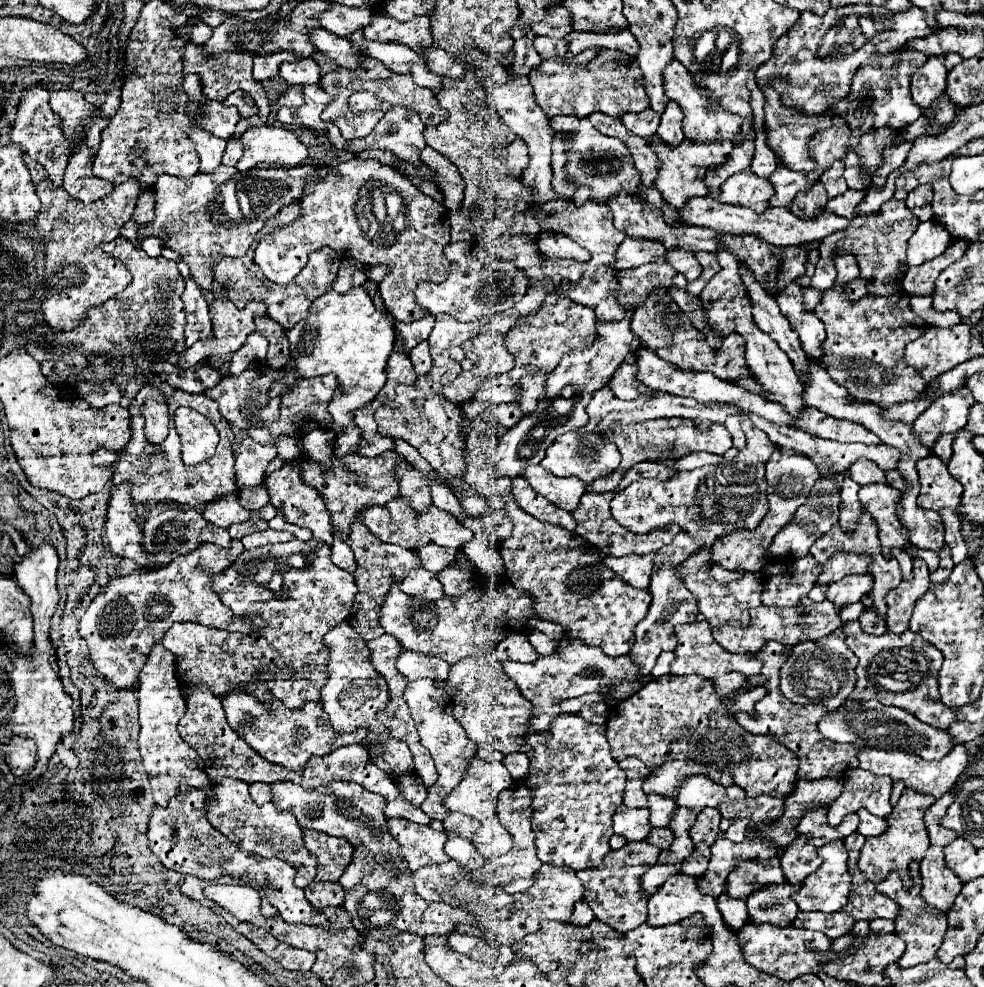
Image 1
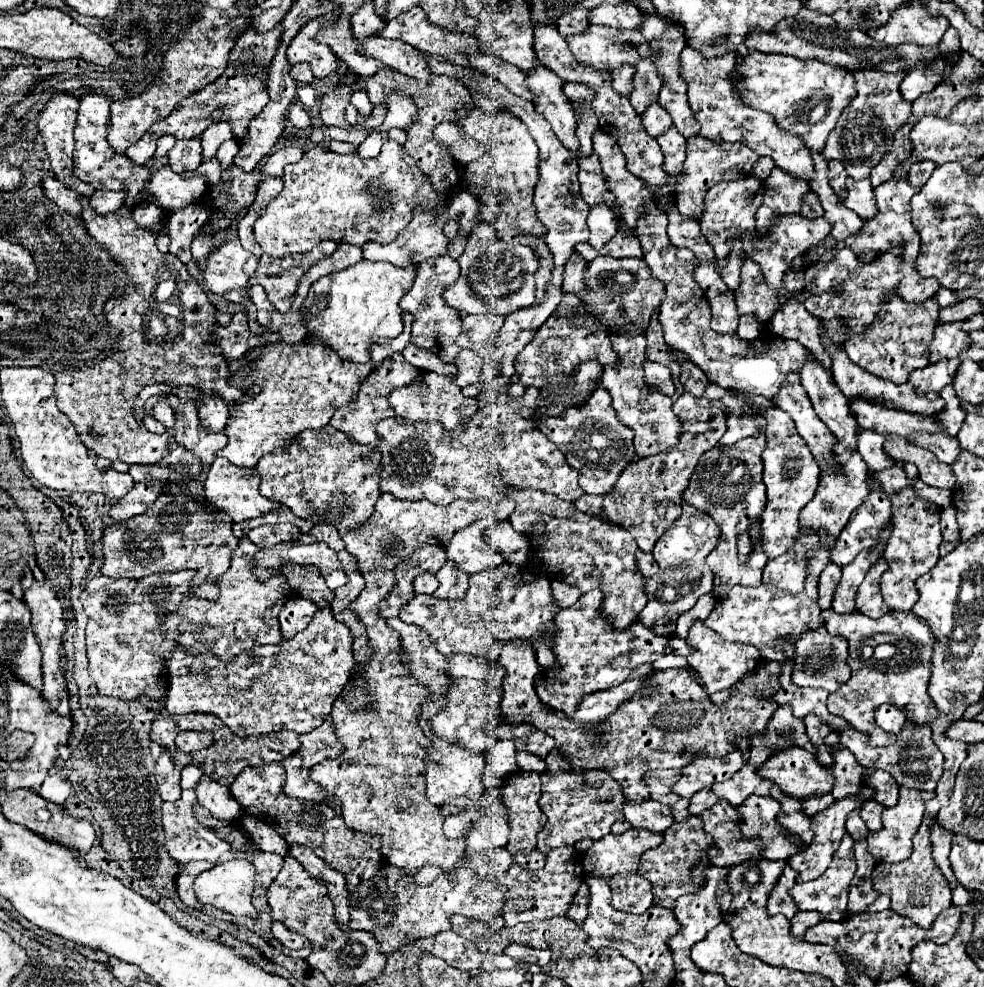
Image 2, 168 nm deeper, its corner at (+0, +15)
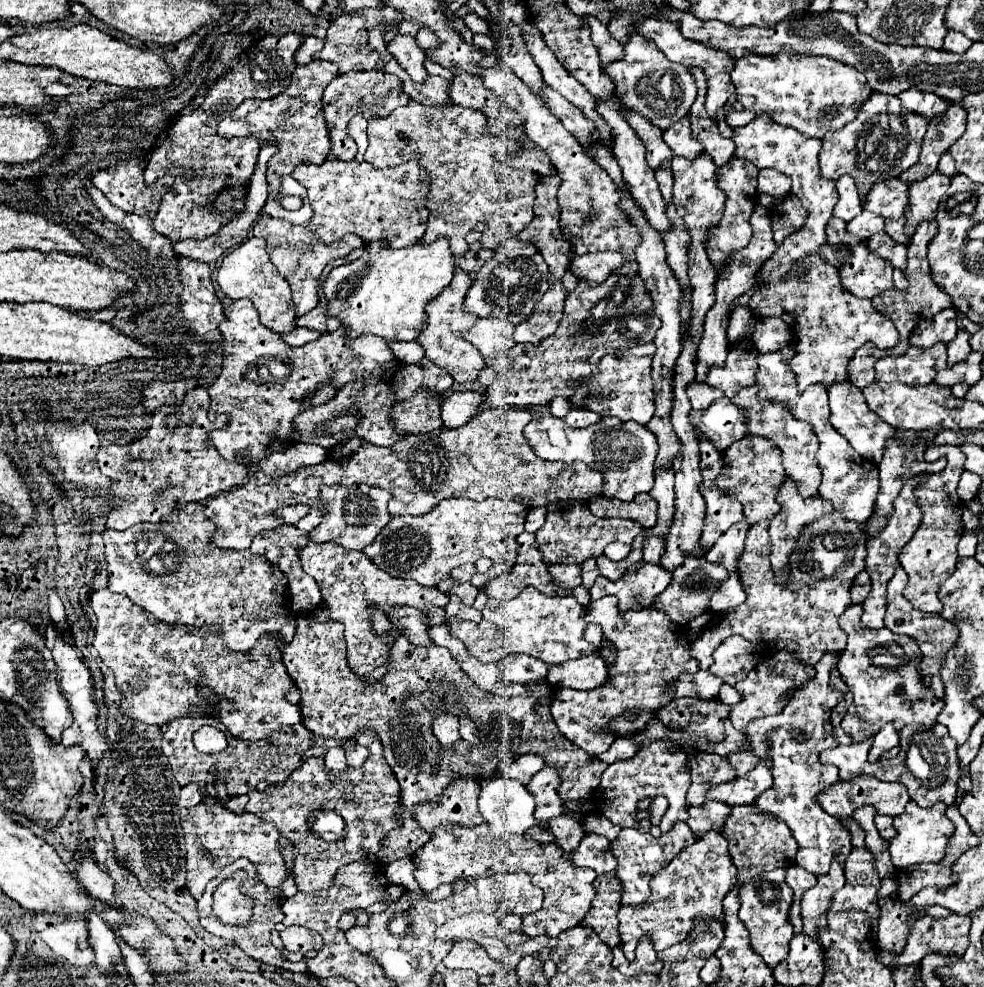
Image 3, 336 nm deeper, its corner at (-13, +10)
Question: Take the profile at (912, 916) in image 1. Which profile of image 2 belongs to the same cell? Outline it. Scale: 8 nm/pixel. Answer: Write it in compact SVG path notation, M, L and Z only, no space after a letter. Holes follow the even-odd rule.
M927 813L923 815L923 823L913 837L913 855L901 863L879 863L873 871L873 889L877 893L889 895L891 897L891 909L913 919L915 925L923 929L931 929L935 917L951 905L951 889L943 873L933 861L931 849L933 843L929 841L929 825L935 821L935 817L929 817Z

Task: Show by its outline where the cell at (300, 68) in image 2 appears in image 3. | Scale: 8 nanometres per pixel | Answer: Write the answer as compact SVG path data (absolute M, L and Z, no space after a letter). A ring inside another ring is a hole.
M312 62L306 66L296 66L292 74L292 82L286 92L282 92L276 98L270 100L246 100L242 102L232 114L220 120L218 124L218 134L224 138L232 136L246 136L254 134L258 136L260 142L274 140L280 148L276 156L268 162L268 200L264 204L262 211L272 217L282 218L296 225L301 225L310 221L313 210L308 203L303 204L300 210L289 211L280 204L278 196L278 186L280 186L280 176L282 174L292 174L294 166L302 162L310 164L322 164L330 152L330 140L328 140L328 130L326 130L326 120L324 120L324 110L322 110L322 92L324 88L338 76L338 68L330 62Z

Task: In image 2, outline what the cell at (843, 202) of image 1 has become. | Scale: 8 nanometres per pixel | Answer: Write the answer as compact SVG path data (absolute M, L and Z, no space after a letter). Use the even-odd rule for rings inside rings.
M847 177L847 199L843 203L847 209L855 211L861 219L869 219L873 217L873 213L877 211L877 205L873 201L873 185L869 179L863 181L853 181L851 177Z

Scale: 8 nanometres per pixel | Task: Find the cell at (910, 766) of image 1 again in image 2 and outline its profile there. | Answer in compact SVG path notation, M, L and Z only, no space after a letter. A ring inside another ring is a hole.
M907 725L899 733L899 739L889 747L869 747L869 737L855 729L845 729L845 733L839 733L839 741L841 745L845 745L845 749L849 749L857 757L859 765L869 767L869 769L883 769L891 773L895 781L903 787L911 787L919 791L935 791L937 781L941 779L943 757L937 745L933 745L931 741L929 725L917 725L917 727Z

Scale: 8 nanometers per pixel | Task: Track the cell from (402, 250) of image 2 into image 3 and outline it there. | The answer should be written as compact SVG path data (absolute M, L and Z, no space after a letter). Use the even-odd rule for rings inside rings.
M410 100L406 106L400 106L400 110L394 110L386 118L370 118L367 121L366 162L374 164L376 168L384 168L402 164L414 158L414 154L420 154L420 162L430 174L430 190L426 196L428 208L432 210L420 242L432 244L438 238L446 238L456 260L468 252L464 236L476 222L488 224L480 241L484 249L494 250L495 237L498 242L514 238L534 218L532 204L538 176L530 170L514 170L492 158L500 150L518 152L520 146L500 136L486 136L484 130L486 116L480 110L458 104L422 106L416 100Z

